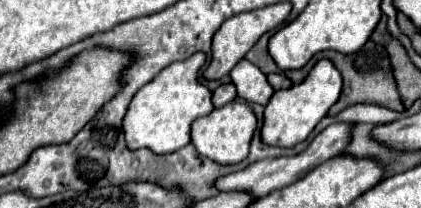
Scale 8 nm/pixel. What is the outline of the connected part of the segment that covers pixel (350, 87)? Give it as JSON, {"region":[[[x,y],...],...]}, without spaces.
{"region":[[[367,41],[363,45],[363,49],[359,49],[355,55],[339,55],[335,51],[323,51],[317,57],[319,59],[325,59],[327,57],[329,61],[333,61],[333,65],[343,75],[343,91],[341,91],[341,97],[329,109],[329,115],[337,115],[339,111],[343,111],[345,107],[355,105],[355,103],[379,103],[379,105],[389,107],[393,111],[405,111],[405,107],[401,103],[401,95],[399,95],[397,83],[395,83],[395,77],[393,77],[393,71],[391,71],[389,55],[387,55],[387,51],[385,51],[383,45],[377,45],[373,41]]]}

